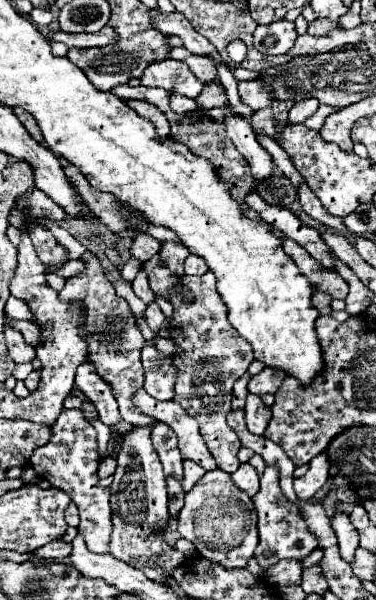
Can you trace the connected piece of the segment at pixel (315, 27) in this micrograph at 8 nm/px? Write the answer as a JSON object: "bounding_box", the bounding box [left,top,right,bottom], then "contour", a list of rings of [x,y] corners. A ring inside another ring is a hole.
{"bounding_box":[309,18,341,36],"contour":[[[317,18],[315,22],[311,22],[309,24],[309,34],[313,34],[313,36],[325,36],[325,34],[329,34],[331,30],[335,30],[335,28],[341,28],[339,26],[339,22],[333,22],[333,20],[325,20],[325,18]]]}

